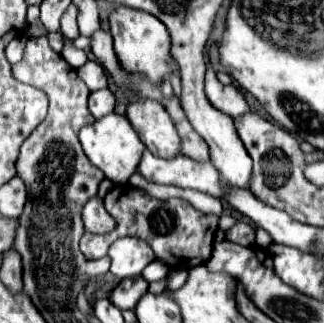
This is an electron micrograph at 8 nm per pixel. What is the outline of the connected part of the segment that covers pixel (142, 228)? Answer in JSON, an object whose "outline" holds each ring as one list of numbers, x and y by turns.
{"outline":[[117,185,105,195,105,209,117,221,117,229,107,235,91,235,85,233,81,237,81,251,87,259,101,259,107,255,111,243,119,237,139,237,155,251,157,259,161,259,169,269,191,269,195,265,205,263,211,257,213,235,217,231,219,217,213,215,213,229,211,217,197,211,185,199,167,199,159,201,149,197,143,189,135,189,133,185]]}

